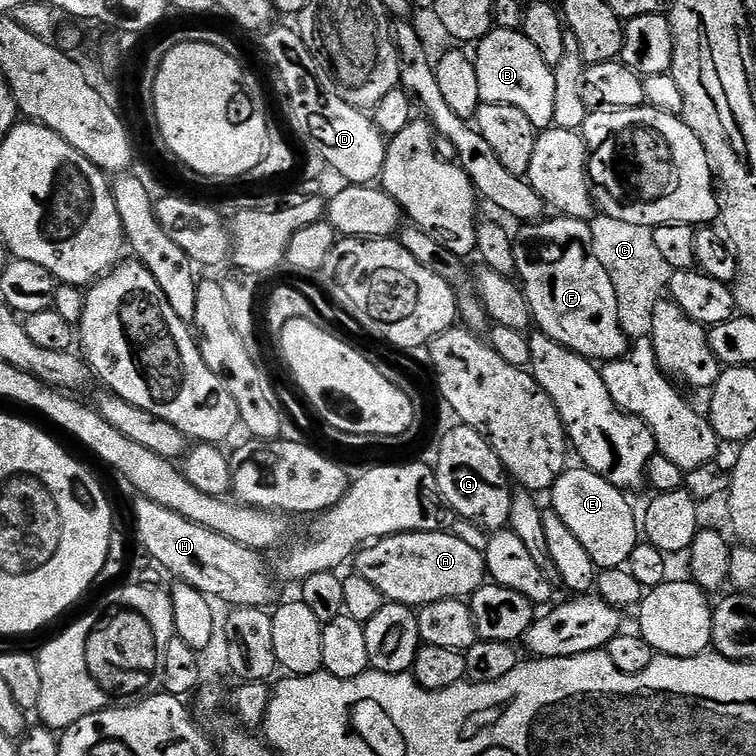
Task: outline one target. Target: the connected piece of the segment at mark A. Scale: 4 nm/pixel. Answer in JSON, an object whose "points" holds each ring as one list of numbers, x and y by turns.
{"points":[[448,530,382,536,355,553,355,564,355,575,378,586,385,601,409,606,470,598,488,576,484,553,474,550,470,542,462,542,460,536]]}

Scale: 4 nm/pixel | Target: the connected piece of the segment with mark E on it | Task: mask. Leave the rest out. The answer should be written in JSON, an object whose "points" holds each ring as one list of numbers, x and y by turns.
{"points":[[569,467,552,485,550,489,550,497,552,496,551,511,556,512,558,518,562,518,562,522,566,522,570,534,574,534,574,538,578,538,578,542,582,542,582,546,586,546,586,554,590,554,590,558,596,564,597,569,619,568,627,565,630,554,636,549,638,543,637,513,636,516,632,513,632,508,628,505,627,498,624,497,627,495,621,489,614,487,610,482,606,482,606,478,594,474,586,467,575,467]]}

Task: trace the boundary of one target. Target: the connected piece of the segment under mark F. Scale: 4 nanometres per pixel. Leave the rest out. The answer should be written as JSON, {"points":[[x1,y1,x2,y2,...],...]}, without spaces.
{"points":[[559,214,551,218,525,223,512,241,515,275,528,299,535,327,593,362,618,360,628,352,630,340,619,326,614,283,592,253,590,223]]}

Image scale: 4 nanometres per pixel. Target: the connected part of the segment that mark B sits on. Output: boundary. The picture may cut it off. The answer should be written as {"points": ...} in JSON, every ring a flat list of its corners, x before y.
{"points":[[493,27,475,48,474,59,481,101,485,104,518,106,518,110,522,110,522,114,534,122,537,130,553,127,556,74,550,65,542,62,542,54,538,54,524,31]]}

